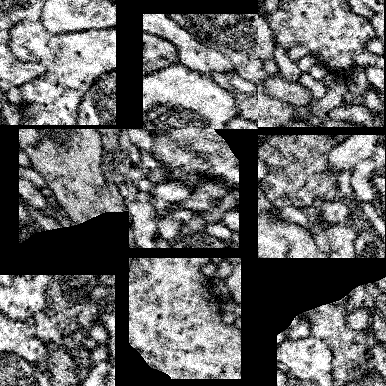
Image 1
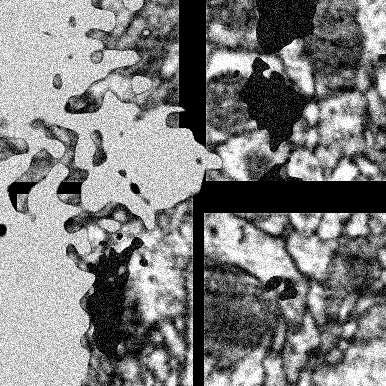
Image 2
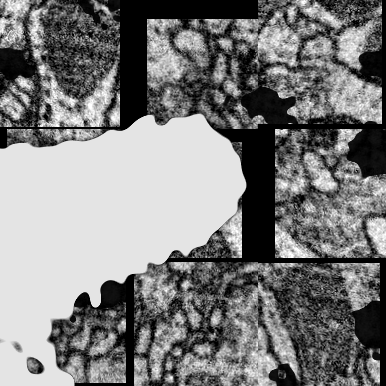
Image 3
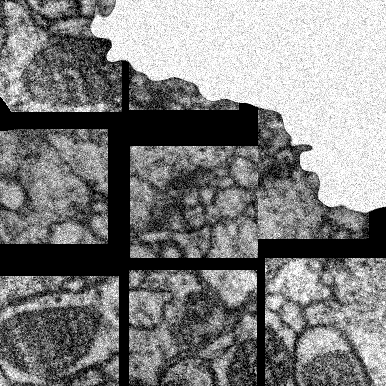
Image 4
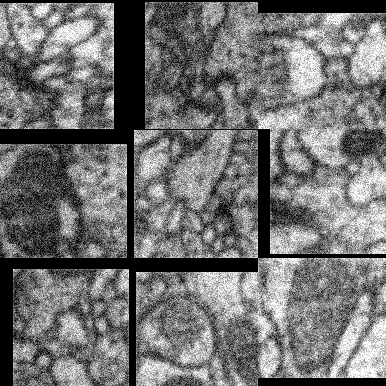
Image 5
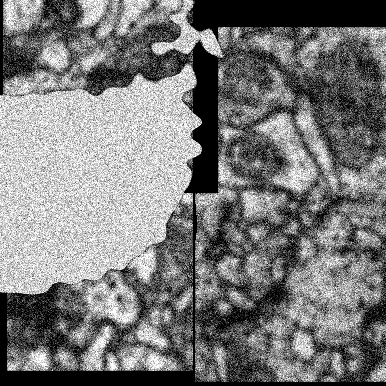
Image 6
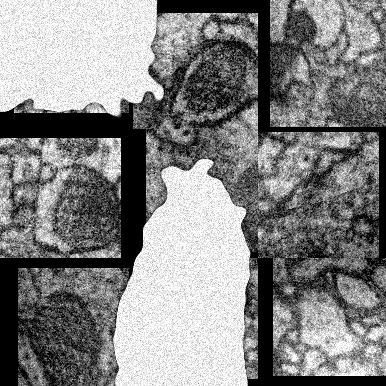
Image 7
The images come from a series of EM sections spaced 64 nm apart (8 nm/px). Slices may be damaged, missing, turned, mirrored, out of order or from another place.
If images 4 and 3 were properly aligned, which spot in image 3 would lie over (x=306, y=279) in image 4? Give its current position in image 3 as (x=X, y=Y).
(x=275, y=51)

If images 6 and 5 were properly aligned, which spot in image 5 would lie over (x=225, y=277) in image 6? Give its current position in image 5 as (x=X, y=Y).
(x=84, y=38)

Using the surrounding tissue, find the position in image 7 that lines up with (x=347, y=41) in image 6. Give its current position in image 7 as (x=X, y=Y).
(x=57, y=288)

